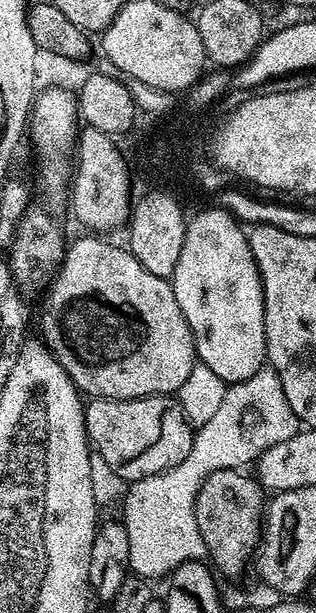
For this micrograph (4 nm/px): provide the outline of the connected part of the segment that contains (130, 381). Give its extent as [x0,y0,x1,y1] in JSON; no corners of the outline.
[41,234,198,400]

